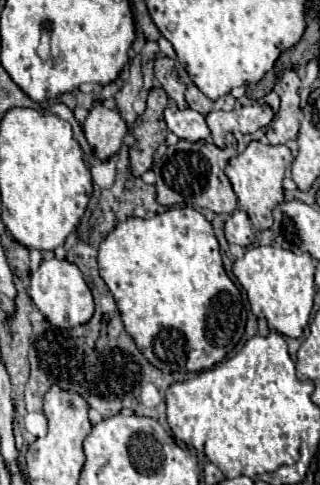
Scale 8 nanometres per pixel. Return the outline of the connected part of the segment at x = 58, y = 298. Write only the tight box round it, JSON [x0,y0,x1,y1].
[30,259,94,329]

